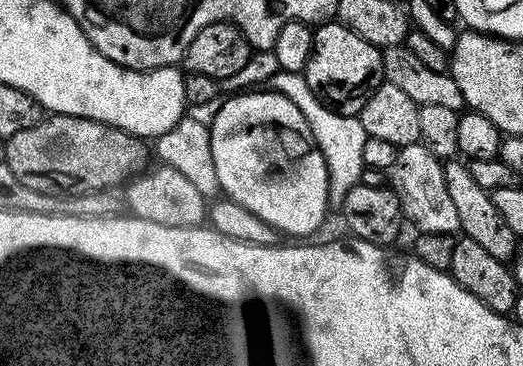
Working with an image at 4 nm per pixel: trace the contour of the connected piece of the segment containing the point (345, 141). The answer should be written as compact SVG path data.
M277 71L274 74L269 81L268 88L274 93L282 93L284 97L291 99L291 103L295 103L295 107L299 107L299 115L303 115L303 119L307 119L307 127L311 127L311 135L327 165L330 206L339 207L343 203L343 199L347 199L347 191L351 191L351 187L361 184L361 173L366 168L363 163L363 143L366 135L361 118L360 116L339 115L335 111L331 111L317 98L315 91L311 91L311 87L307 87L304 73Z

